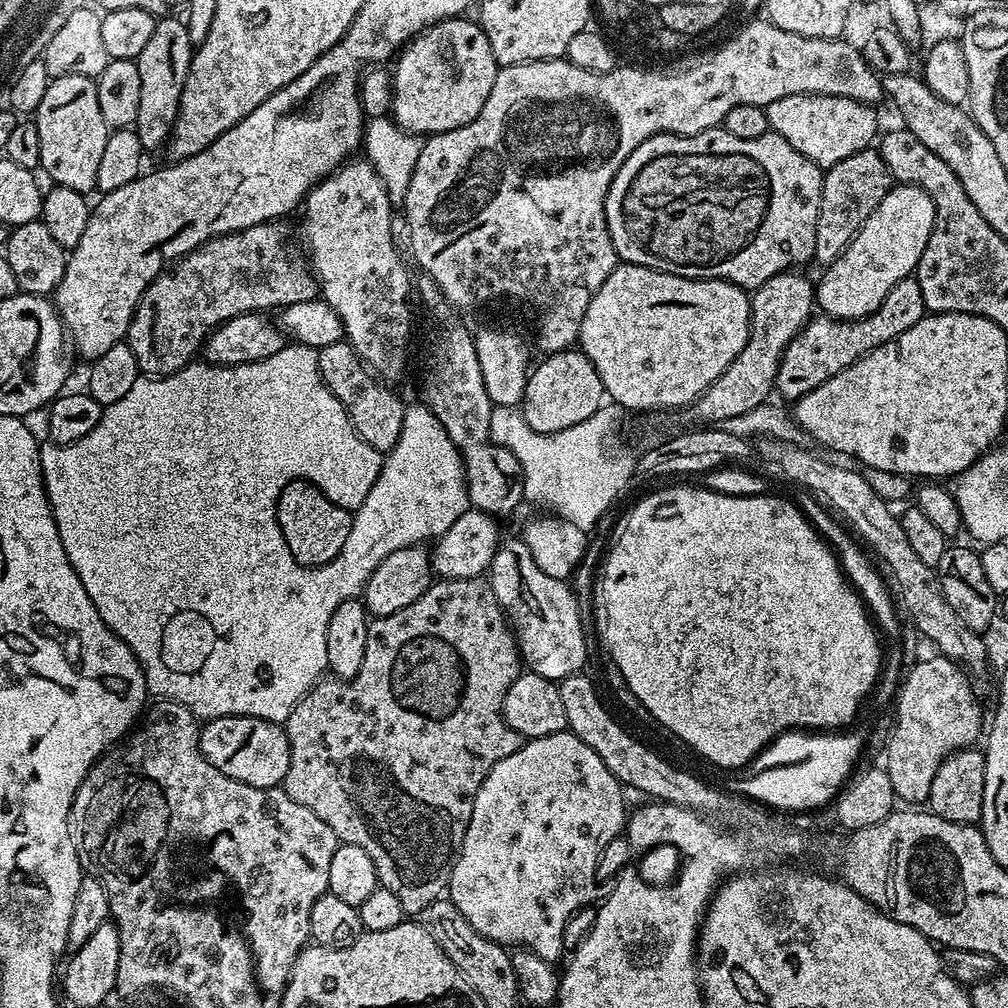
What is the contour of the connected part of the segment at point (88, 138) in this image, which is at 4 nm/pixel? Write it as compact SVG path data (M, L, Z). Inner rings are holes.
M58 76L48 81L46 95L38 102L38 110L34 113L38 126L40 146L40 168L52 179L53 185L69 188L75 192L91 193L98 182L98 166L102 162L102 153L106 150L108 133L107 122L102 118L102 110L98 106L98 90L96 81L90 76Z

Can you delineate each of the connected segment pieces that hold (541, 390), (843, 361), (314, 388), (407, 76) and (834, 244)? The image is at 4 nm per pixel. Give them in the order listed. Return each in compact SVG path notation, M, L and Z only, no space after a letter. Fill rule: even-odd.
M565 350L545 355L543 359L537 368L535 365L529 371L522 401L530 430L554 434L558 430L570 430L570 426L578 426L578 422L586 422L606 400L602 378L598 378L598 370L594 370L590 358L579 350Z
M914 278L898 282L898 286L886 294L878 310L861 320L835 320L833 316L817 315L805 324L792 339L790 346L786 346L776 374L775 391L781 392L789 402L801 400L807 392L822 386L822 382L834 378L861 360L870 350L910 330L910 326L914 326L914 322L918 322L924 315L926 309L922 302L922 290Z
M288 342L282 350L278 350L278 354L270 354L270 358L262 358L262 362L229 368L193 362L169 376L141 374L124 397L101 411L98 426L94 426L86 438L78 438L78 442L69 444L48 442L40 450L44 489L58 526L58 534L62 538L62 546L66 546L66 558L70 558L70 566L74 566L78 578L82 578L82 586L86 586L86 594L90 594L94 610L98 610L102 622L106 622L108 629L122 638L122 642L126 642L126 646L130 646L138 658L149 697L178 702L205 721L219 716L257 716L283 725L297 702L325 675L328 666L326 626L330 626L334 610L338 610L342 602L357 599L363 593L366 582L370 582L370 574L374 574L374 570L378 570L381 562L388 560L394 550L414 548L428 542L424 540L435 541L446 534L446 530L450 530L450 526L454 526L454 522L458 522L458 518L462 518L462 514L470 507L464 459L460 457L454 442L450 442L450 434L446 434L442 422L434 418L423 402L407 405L402 434L394 450L383 456L356 433L342 402L338 402L338 398L334 398L324 384L318 366L319 357L317 349ZM291 480L307 480L309 484L320 488L330 502L354 513L346 546L342 546L342 550L338 550L336 557L328 564L300 564L294 554L290 554L290 546L284 544L284 535L276 517L276 503Z
M468 18L438 21L404 45L395 57L390 116L405 131L413 134L449 132L478 118L482 106L486 106L498 65L479 23L475 19L464 19Z
M869 146L861 152L850 154L850 158L842 158L842 162L832 165L824 172L822 186L822 202L818 210L818 222L814 226L814 260L820 266L833 264L850 246L854 234L874 214L874 206L886 198L886 194L894 187L892 172L882 162L879 151Z

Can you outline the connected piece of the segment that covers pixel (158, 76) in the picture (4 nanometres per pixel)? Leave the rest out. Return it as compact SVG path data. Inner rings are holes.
M168 14L157 19L154 34L150 34L142 54L135 58L138 75L142 78L142 99L138 102L138 118L134 130L146 150L163 149L171 137L172 127L178 118L182 86L186 86L186 74L190 70L193 51L187 23L183 19L175 20L172 14Z

